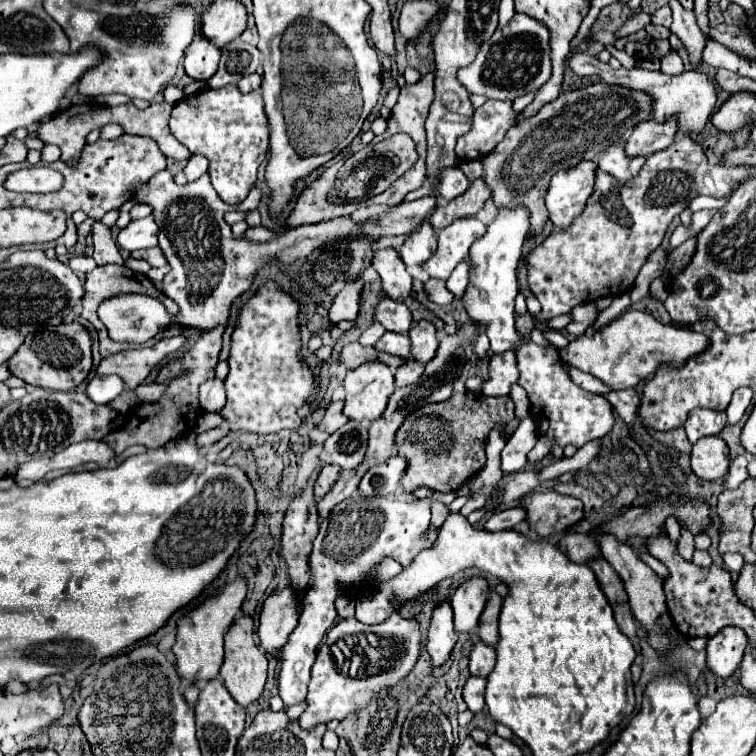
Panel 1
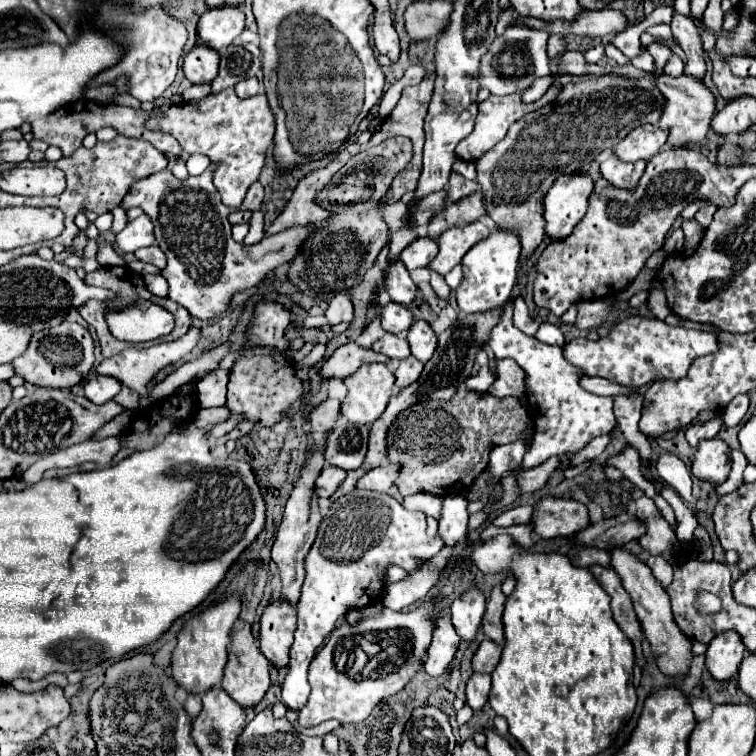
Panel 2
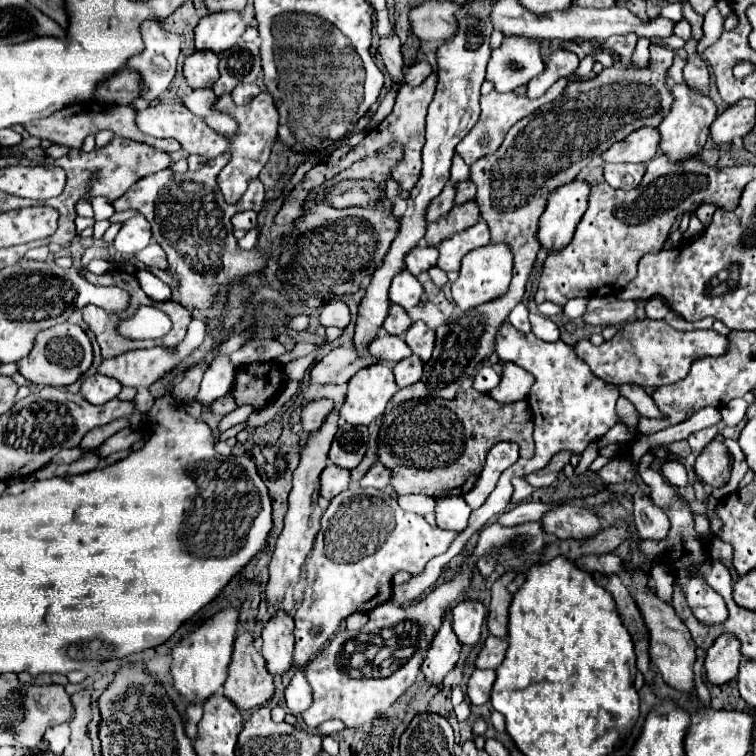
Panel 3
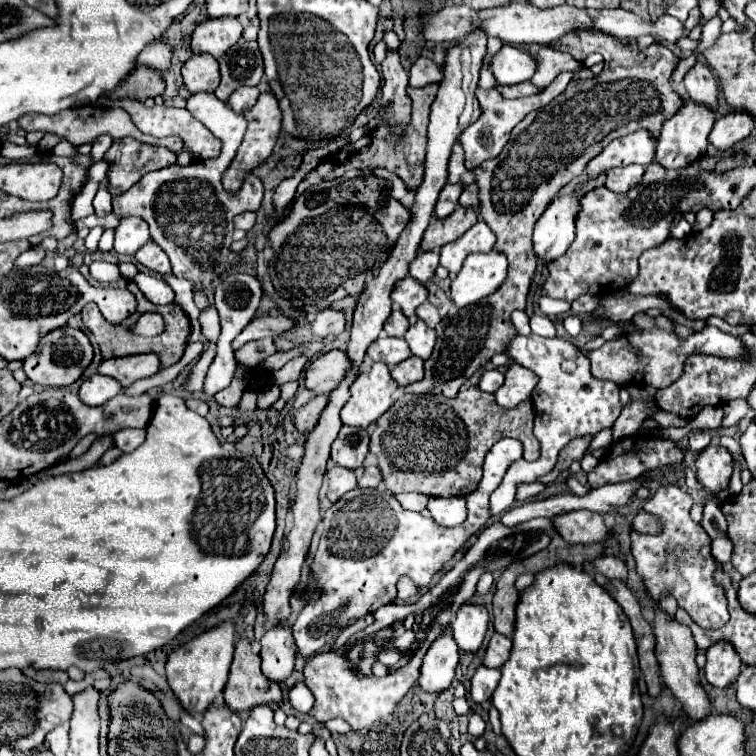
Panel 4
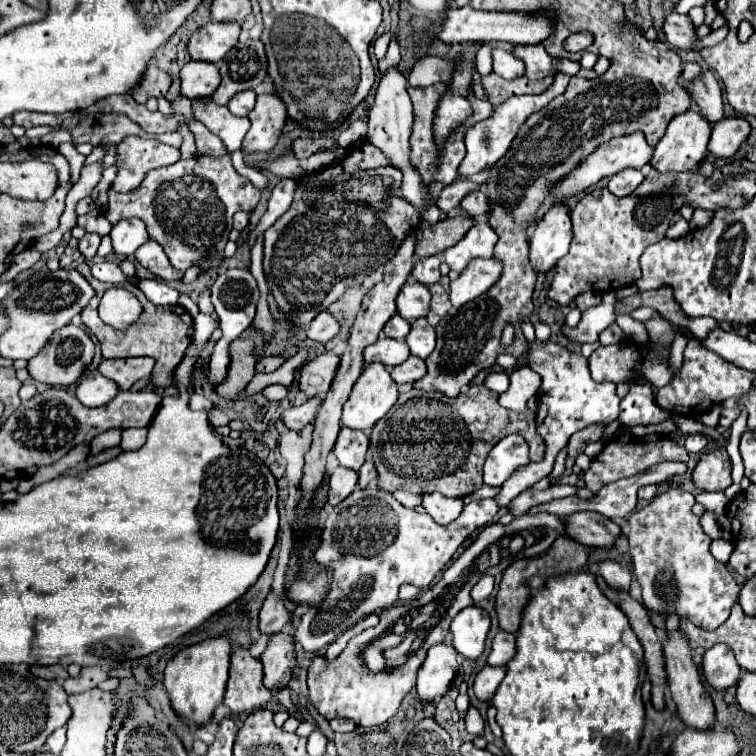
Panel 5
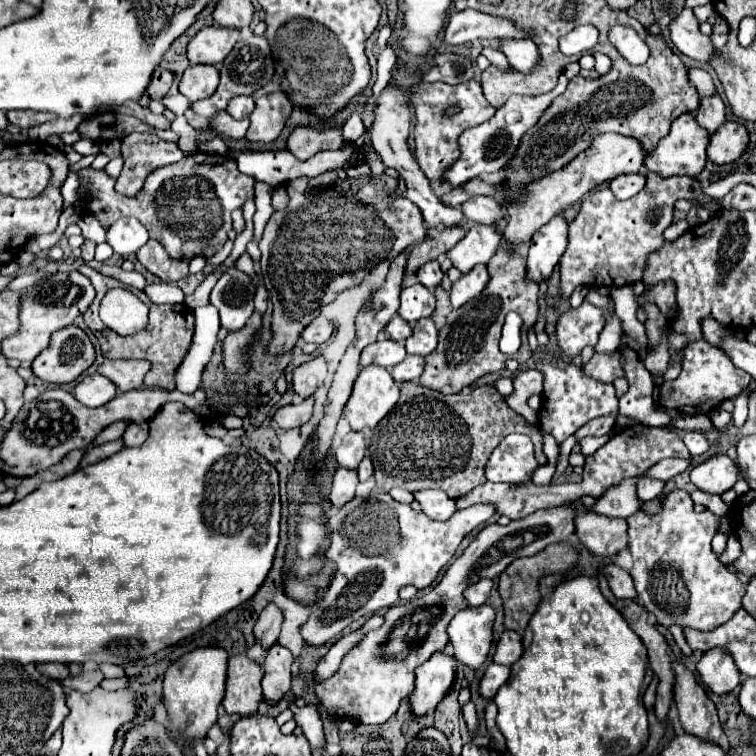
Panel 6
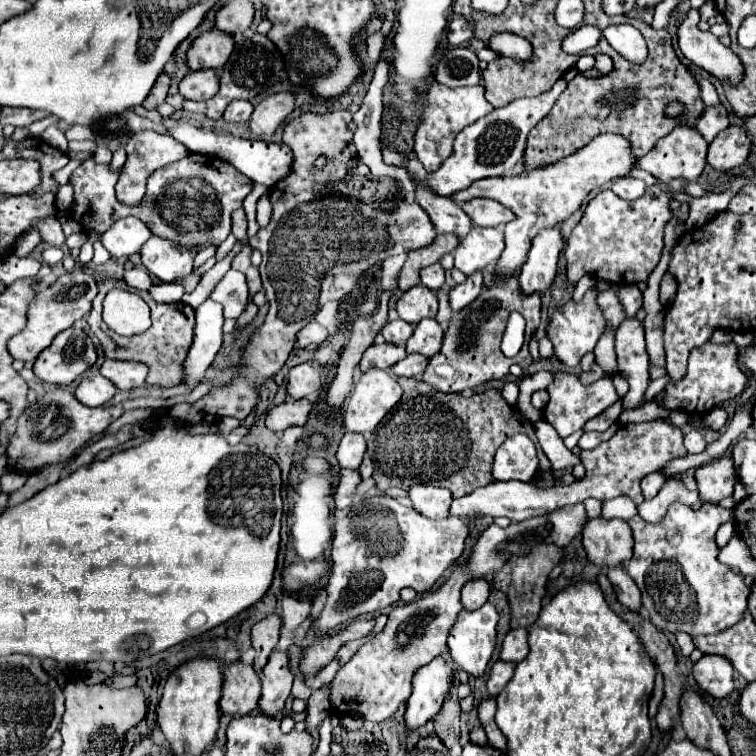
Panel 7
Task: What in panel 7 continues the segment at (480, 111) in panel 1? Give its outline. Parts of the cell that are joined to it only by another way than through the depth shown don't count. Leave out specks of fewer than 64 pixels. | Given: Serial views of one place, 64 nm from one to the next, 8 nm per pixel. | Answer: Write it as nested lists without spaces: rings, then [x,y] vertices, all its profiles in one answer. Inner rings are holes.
[[[560,78],[560,82],[556,82],[548,92],[534,96],[534,98],[518,98],[512,100],[508,106],[504,108],[496,108],[490,114],[486,114],[484,118],[476,120],[472,126],[466,126],[454,140],[454,148],[452,148],[452,156],[448,156],[440,168],[432,174],[426,174],[424,178],[420,176],[412,176],[406,170],[400,170],[400,174],[404,176],[402,180],[408,182],[410,188],[428,188],[430,192],[434,192],[436,196],[452,196],[464,188],[468,188],[472,182],[480,180],[480,178],[494,178],[494,176],[504,176],[506,172],[510,172],[516,162],[522,160],[524,156],[524,148],[526,148],[526,136],[528,132],[550,112],[550,108],[554,106],[554,102],[558,100],[558,96],[566,89],[566,80]]]

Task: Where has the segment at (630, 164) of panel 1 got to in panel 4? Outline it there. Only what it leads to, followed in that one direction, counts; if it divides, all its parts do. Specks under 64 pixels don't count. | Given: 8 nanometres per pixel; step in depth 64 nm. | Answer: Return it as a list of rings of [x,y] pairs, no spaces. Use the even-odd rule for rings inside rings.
[[[624,166],[624,168],[610,170],[606,174],[606,188],[616,194],[626,194],[642,180],[642,174],[644,174],[642,166]]]

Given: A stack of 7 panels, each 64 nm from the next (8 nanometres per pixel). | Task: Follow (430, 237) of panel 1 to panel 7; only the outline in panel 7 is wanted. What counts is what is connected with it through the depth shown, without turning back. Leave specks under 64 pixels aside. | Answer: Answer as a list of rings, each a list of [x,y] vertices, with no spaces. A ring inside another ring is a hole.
[[[440,262],[432,264],[432,266],[426,266],[422,272],[420,272],[420,278],[422,278],[422,284],[430,290],[440,290],[444,286],[444,268],[440,266]]]

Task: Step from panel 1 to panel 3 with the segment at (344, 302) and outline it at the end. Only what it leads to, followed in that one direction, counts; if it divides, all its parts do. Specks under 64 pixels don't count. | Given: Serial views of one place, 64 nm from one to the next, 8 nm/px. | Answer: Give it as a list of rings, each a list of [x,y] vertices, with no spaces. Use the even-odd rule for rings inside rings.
[[[336,298],[336,300],[328,302],[328,304],[324,306],[324,310],[320,312],[318,322],[320,322],[320,326],[322,326],[322,328],[336,326],[336,328],[342,328],[342,330],[344,330],[344,328],[348,326],[348,322],[350,322],[348,306],[346,306],[340,298]]]

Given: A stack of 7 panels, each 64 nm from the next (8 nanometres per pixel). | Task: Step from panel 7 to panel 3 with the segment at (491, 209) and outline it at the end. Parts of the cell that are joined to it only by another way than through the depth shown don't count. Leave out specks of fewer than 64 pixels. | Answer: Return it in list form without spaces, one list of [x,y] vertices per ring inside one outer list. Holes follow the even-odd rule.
[[[466,180],[466,182],[458,182],[456,184],[458,188],[458,194],[456,194],[456,204],[464,204],[464,202],[470,202],[476,198],[476,184],[472,180]]]

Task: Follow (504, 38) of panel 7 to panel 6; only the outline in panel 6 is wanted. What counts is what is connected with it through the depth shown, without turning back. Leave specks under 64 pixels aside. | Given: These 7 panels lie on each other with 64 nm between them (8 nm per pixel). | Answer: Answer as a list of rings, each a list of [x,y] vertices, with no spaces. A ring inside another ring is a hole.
[[[528,38],[526,40],[500,40],[500,50],[502,54],[506,54],[508,62],[520,72],[530,72],[540,60],[536,44]]]

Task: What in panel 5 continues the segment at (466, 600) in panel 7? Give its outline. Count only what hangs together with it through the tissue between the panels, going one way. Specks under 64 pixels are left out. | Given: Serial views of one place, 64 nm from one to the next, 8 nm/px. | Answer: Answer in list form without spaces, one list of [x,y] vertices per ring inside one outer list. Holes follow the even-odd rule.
[[[487,575],[482,576],[482,578],[475,584],[471,590],[471,597],[474,602],[480,602],[482,598],[488,598],[488,594],[494,589],[494,577]]]

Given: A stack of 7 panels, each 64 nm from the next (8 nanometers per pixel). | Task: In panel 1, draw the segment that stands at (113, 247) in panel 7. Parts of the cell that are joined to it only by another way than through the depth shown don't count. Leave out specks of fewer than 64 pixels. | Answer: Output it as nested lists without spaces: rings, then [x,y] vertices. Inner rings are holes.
[[[146,216],[140,220],[132,220],[124,230],[120,230],[116,244],[126,252],[134,252],[140,248],[156,246],[158,244],[156,236],[158,236],[158,226],[152,216]]]

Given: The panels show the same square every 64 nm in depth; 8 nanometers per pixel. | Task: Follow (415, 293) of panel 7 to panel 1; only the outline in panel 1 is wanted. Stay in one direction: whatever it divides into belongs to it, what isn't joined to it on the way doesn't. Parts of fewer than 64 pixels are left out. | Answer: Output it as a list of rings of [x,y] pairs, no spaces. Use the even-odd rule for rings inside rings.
[[[394,248],[376,250],[372,258],[372,266],[382,278],[382,288],[386,296],[392,300],[406,300],[412,292],[412,278],[406,272],[404,262],[400,260],[398,252]]]

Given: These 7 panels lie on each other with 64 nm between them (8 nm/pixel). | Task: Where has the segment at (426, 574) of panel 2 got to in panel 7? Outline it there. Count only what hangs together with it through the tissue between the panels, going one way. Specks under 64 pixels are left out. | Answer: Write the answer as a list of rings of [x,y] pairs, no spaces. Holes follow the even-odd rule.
[[[554,372],[554,382],[552,382],[552,386],[548,386],[548,392],[550,392],[550,402],[546,404],[546,408],[542,410],[542,414],[544,414],[544,420],[548,420],[562,438],[566,438],[572,432],[584,428],[584,424],[590,418],[602,414],[610,404],[616,402],[616,388],[614,388],[610,376],[600,378],[600,380],[596,380],[590,386],[584,386],[572,374]]]

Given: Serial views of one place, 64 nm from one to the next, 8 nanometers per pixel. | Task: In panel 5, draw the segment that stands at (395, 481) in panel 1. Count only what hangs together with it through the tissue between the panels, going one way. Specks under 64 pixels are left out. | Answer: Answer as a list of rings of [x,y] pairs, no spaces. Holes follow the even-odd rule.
[[[366,460],[366,462],[362,464],[362,468],[358,470],[358,474],[360,474],[360,486],[366,488],[366,484],[376,478],[376,468],[374,468],[374,464],[372,464],[370,460]]]

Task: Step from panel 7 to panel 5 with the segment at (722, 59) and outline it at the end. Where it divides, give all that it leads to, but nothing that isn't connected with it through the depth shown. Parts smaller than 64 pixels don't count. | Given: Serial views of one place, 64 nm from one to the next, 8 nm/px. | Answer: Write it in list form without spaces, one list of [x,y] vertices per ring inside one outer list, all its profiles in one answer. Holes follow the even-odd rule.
[[[676,12],[670,14],[664,22],[664,34],[672,46],[676,46],[678,50],[686,50],[686,52],[692,52],[694,42],[698,40],[696,28],[688,14],[676,14]]]

